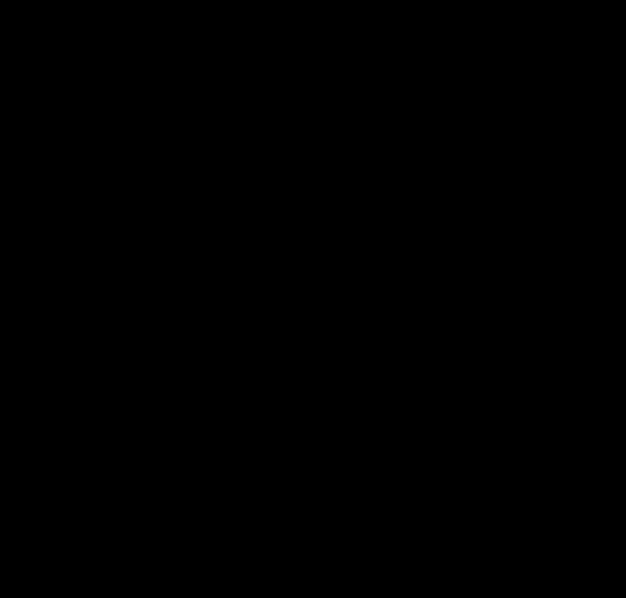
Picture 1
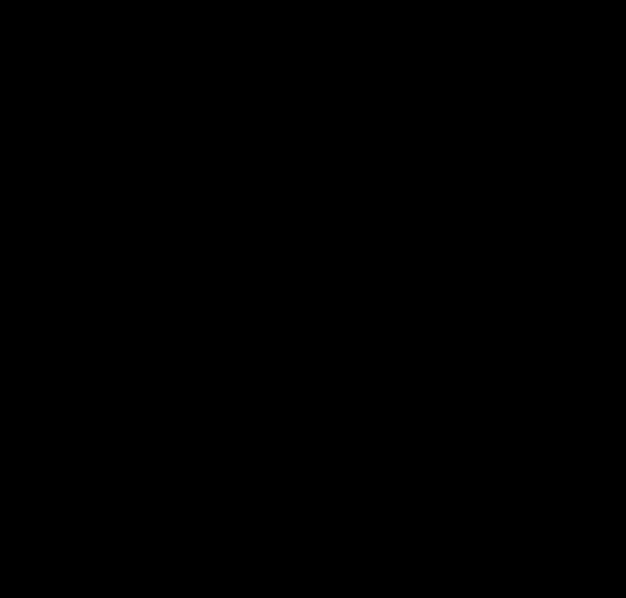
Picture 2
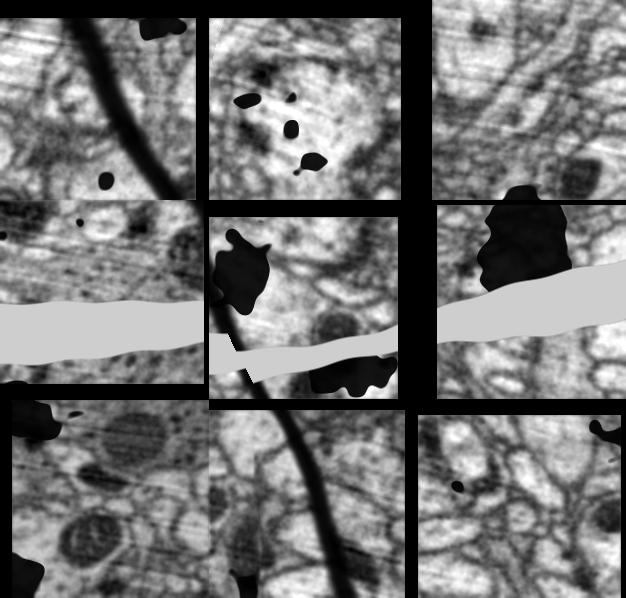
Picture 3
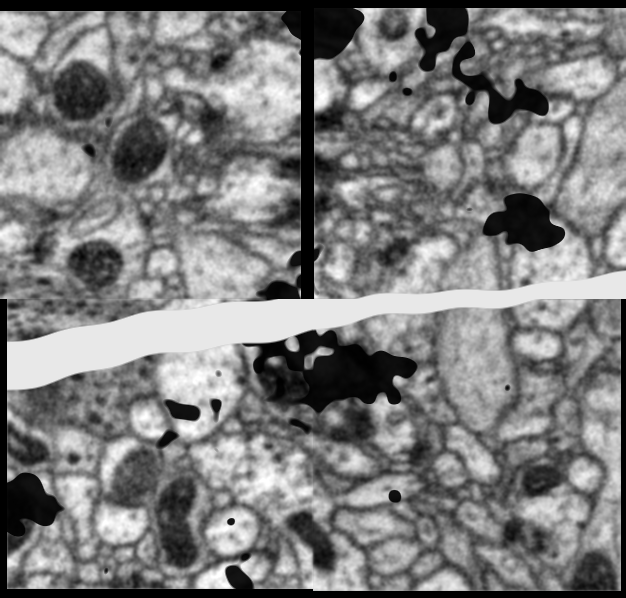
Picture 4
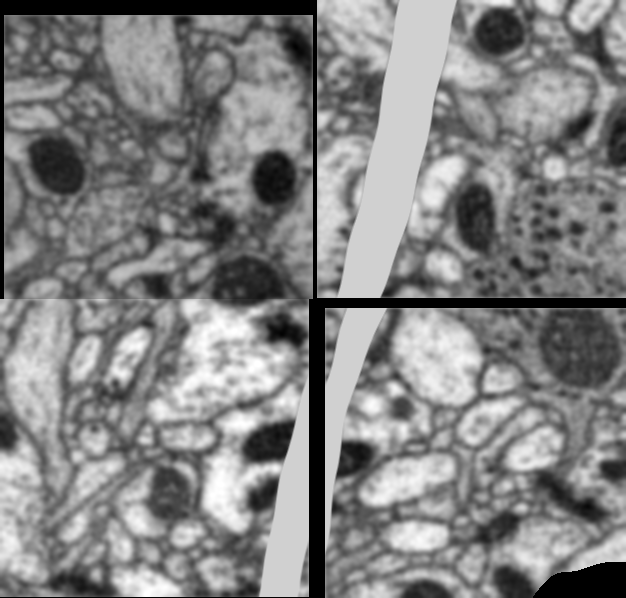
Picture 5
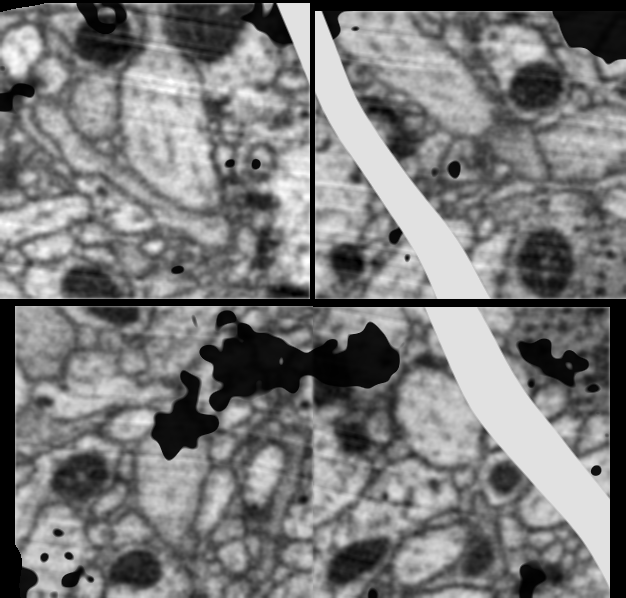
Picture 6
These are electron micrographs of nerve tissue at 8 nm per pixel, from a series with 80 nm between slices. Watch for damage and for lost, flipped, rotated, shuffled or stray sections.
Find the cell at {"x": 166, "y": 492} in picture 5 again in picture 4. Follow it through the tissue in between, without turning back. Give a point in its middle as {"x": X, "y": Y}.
{"x": 369, "y": 527}

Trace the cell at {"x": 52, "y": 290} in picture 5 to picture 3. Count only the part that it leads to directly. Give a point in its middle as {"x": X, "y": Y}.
{"x": 624, "y": 378}

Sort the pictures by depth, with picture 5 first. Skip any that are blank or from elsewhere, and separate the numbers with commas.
5, 6, 3, 4

